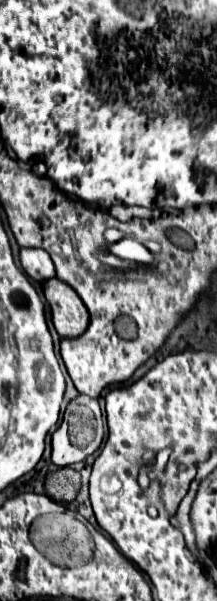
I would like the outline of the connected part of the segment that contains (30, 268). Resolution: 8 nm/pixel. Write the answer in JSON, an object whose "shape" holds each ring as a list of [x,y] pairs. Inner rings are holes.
{"shape":[[[22,248],[20,262],[22,262],[24,272],[36,282],[46,282],[56,276],[54,264],[52,264],[48,252],[44,252],[40,248]]]}

